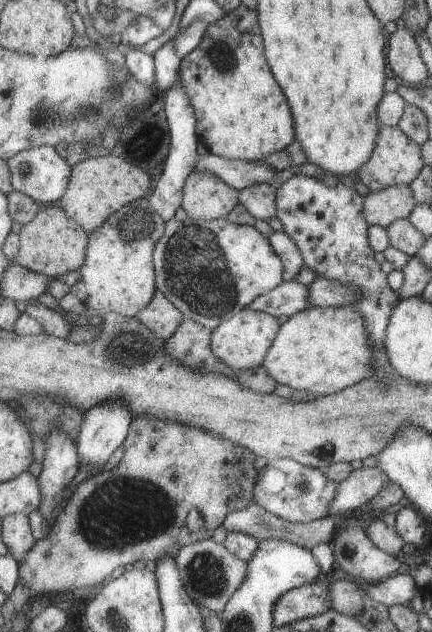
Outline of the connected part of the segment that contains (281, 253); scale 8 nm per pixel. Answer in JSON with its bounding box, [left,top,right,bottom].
[267,230,304,282]

